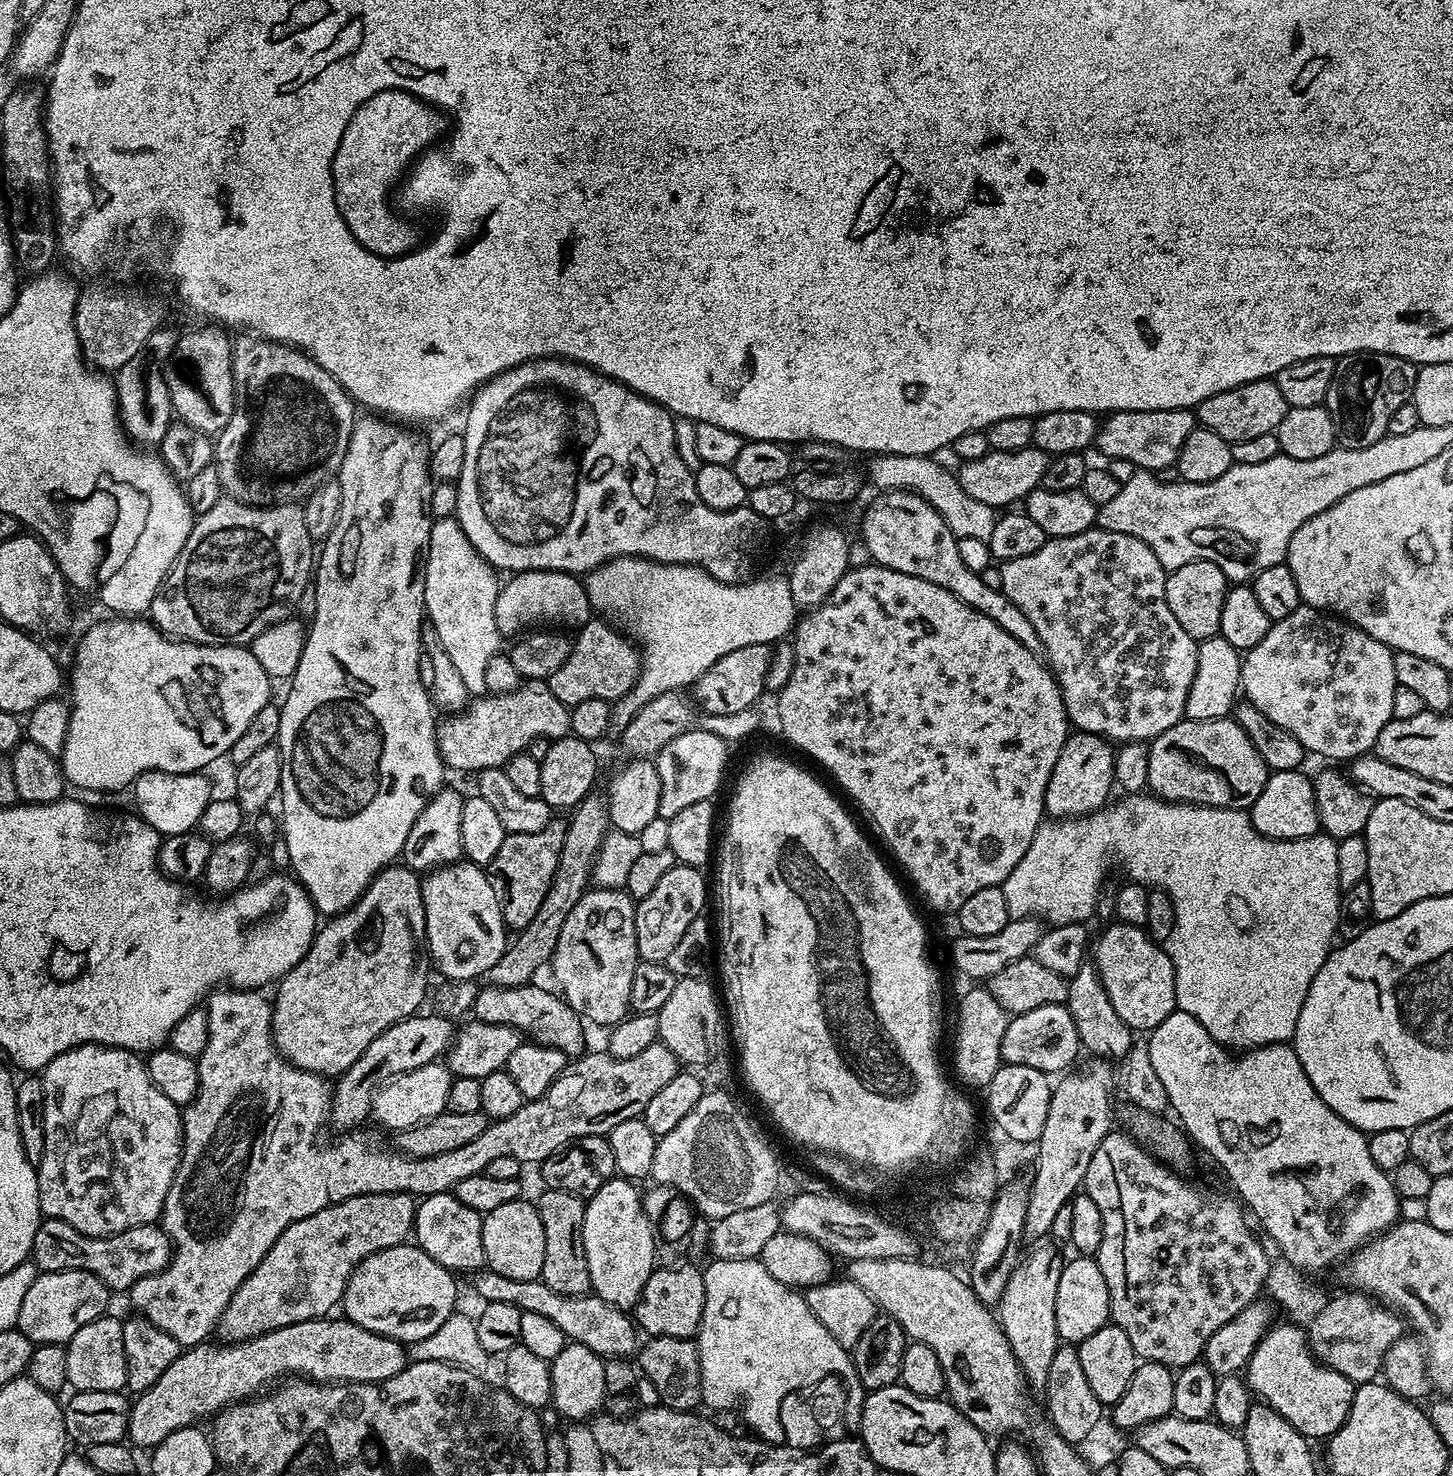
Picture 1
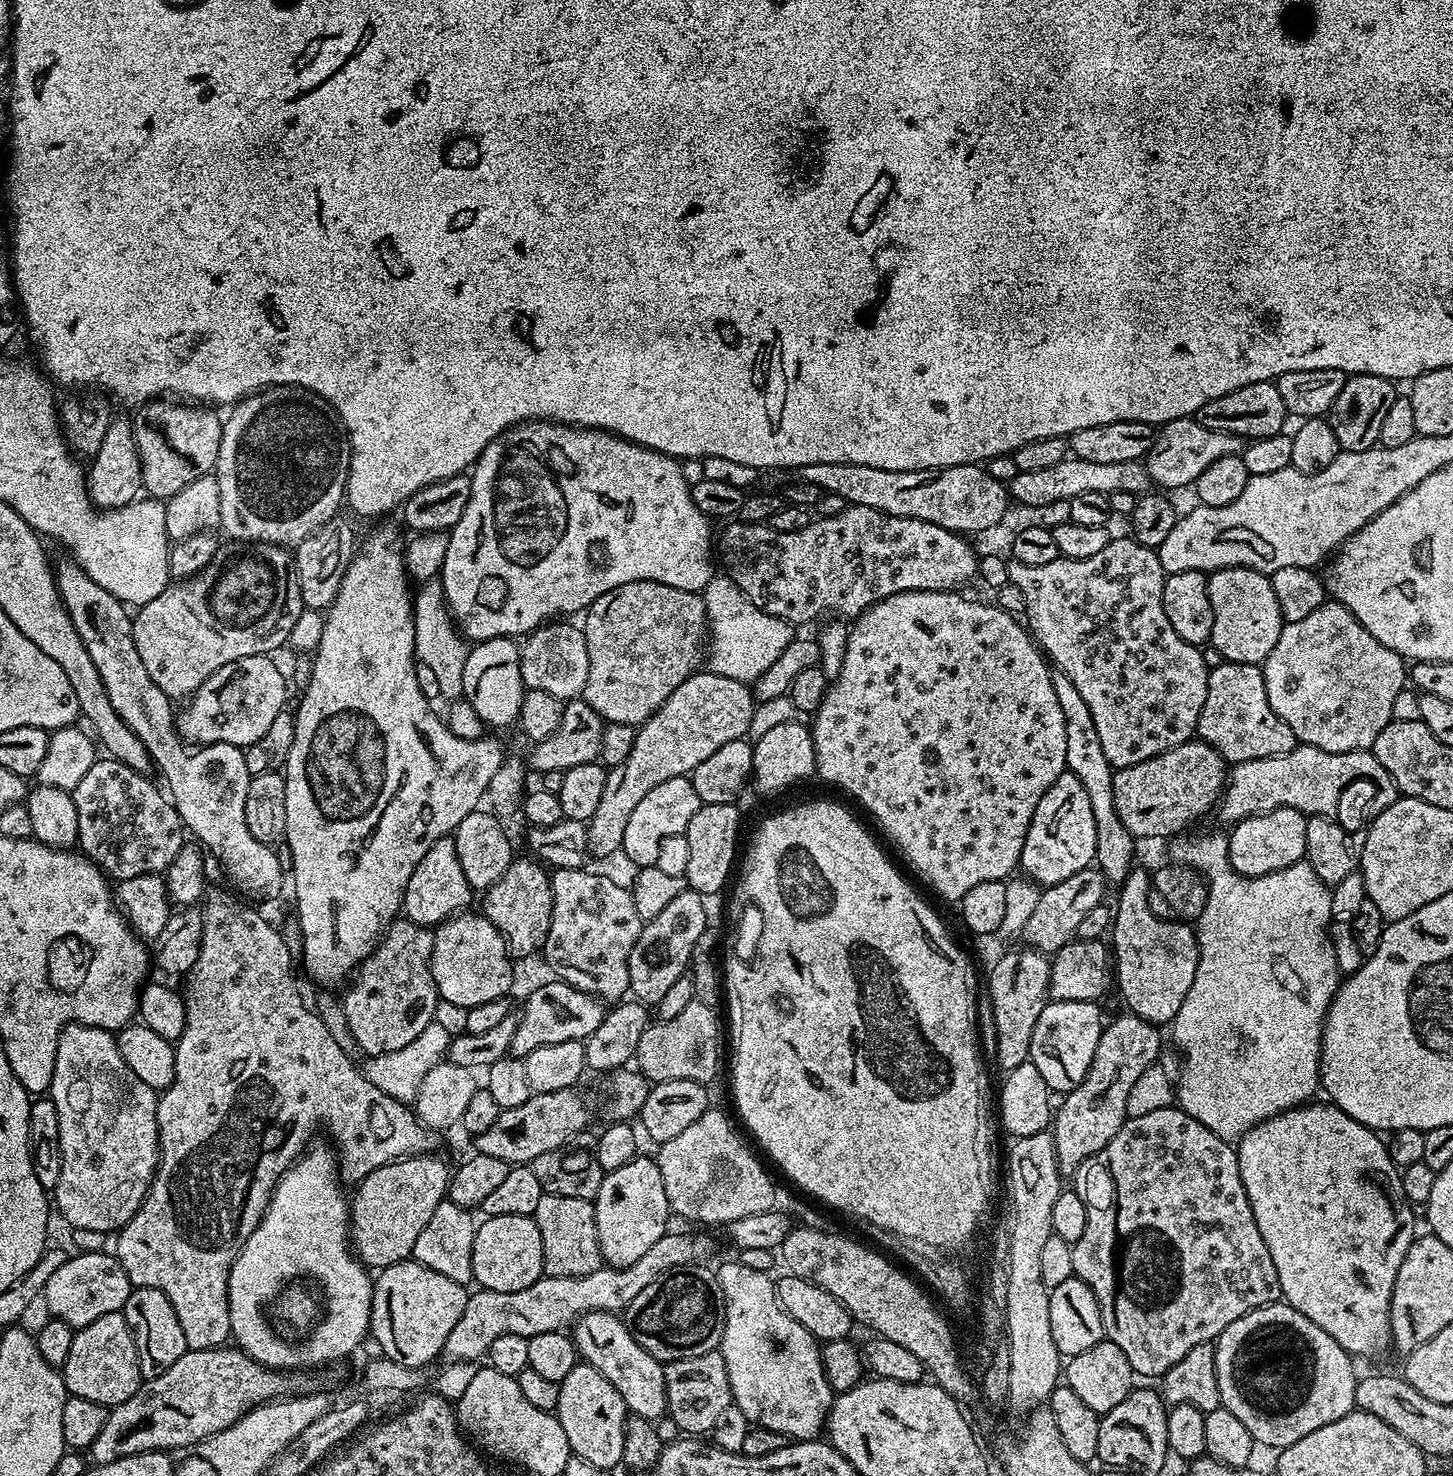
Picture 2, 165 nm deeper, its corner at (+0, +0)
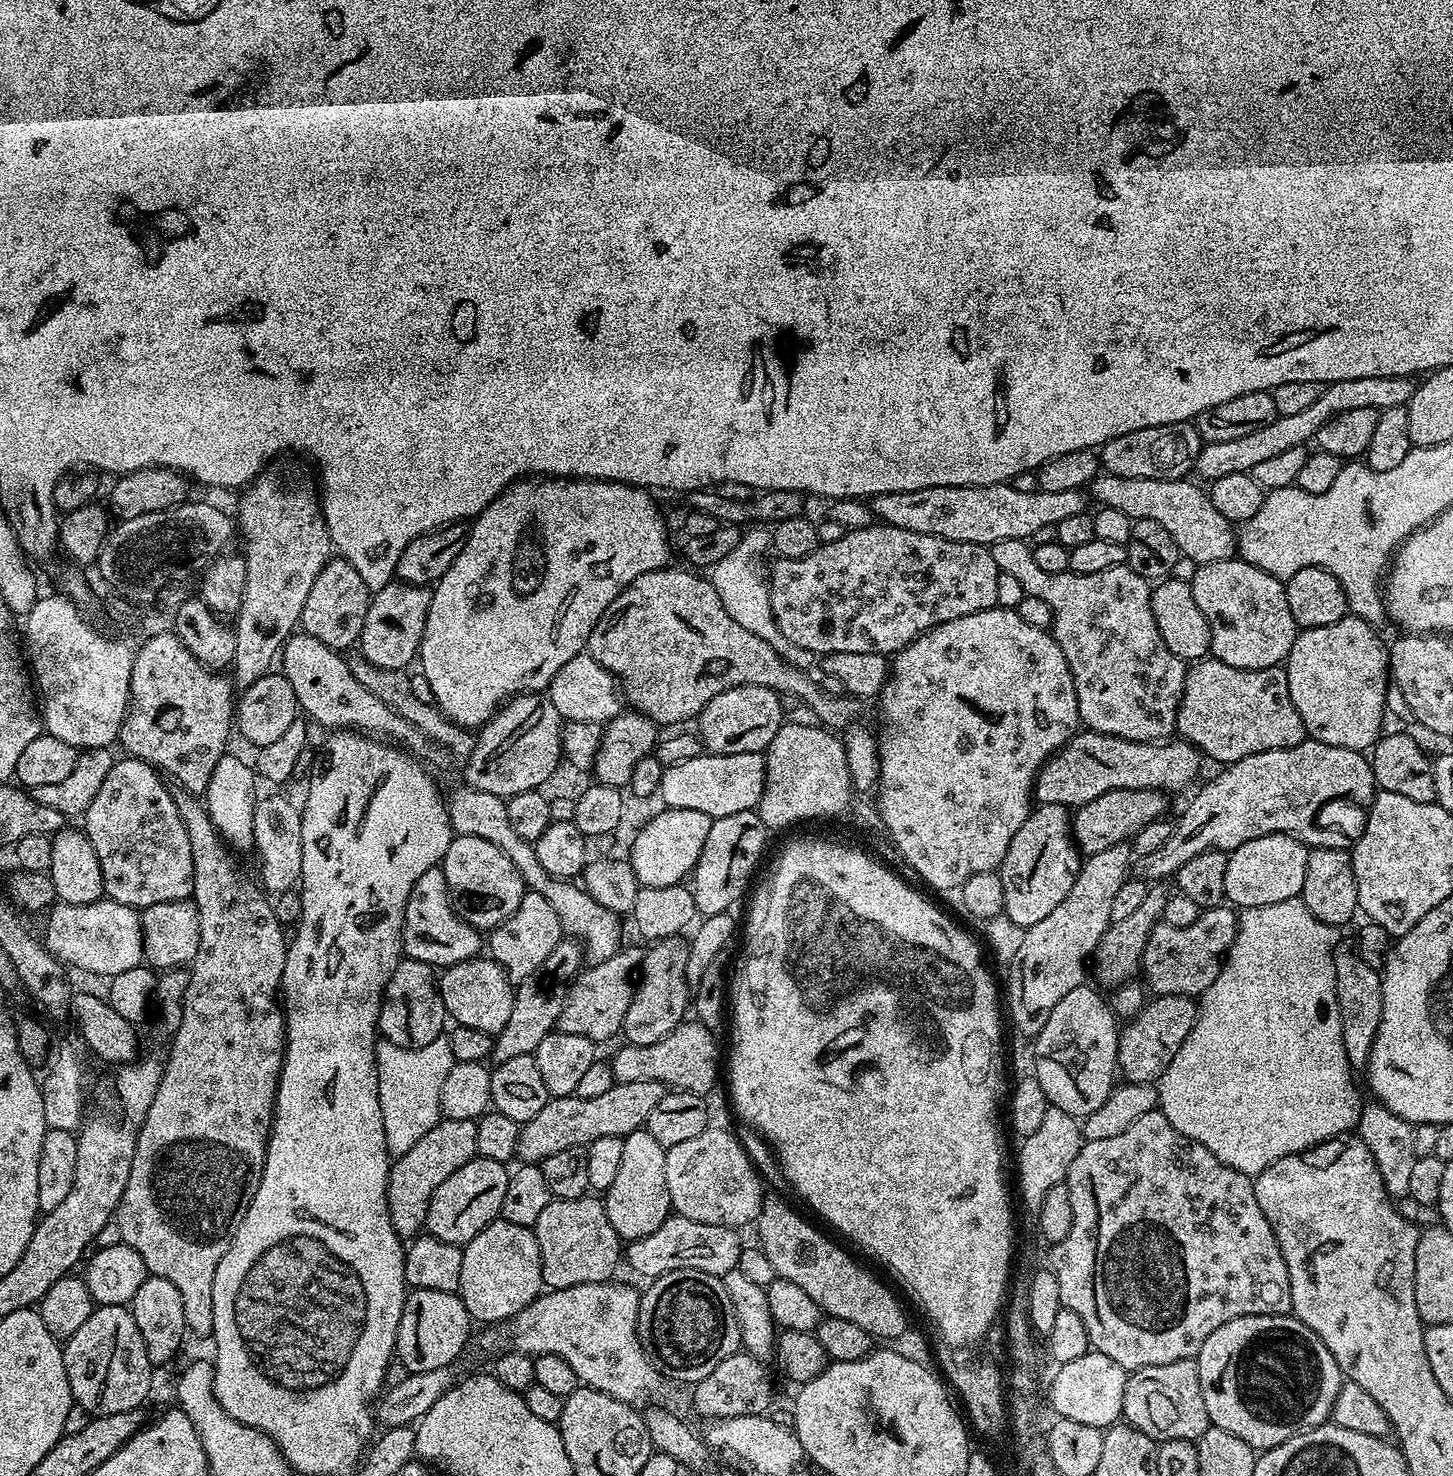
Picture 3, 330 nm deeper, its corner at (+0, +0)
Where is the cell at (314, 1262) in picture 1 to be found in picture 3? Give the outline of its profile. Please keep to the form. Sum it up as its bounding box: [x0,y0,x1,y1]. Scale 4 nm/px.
[388,1118,478,1238]

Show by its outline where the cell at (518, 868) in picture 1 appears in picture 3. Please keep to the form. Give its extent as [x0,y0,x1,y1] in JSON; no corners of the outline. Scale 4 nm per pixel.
[486,891,562,982]

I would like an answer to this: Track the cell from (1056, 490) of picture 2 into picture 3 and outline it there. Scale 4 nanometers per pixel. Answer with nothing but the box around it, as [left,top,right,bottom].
[1090,474,1238,565]

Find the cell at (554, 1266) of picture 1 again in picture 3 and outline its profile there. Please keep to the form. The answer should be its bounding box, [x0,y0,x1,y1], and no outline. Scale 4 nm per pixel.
[534,1195,622,1289]

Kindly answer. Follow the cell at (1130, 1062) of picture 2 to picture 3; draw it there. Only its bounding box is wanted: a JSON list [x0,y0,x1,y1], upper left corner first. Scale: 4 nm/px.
[1116,995,1198,1083]

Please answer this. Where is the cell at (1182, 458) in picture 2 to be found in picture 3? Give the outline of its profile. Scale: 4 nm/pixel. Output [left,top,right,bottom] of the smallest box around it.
[1195,376,1413,482]

